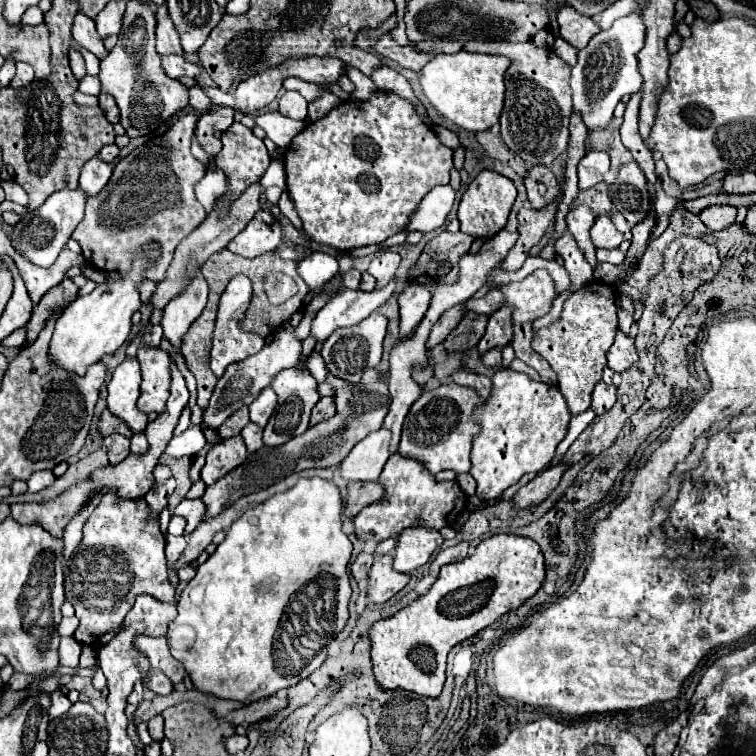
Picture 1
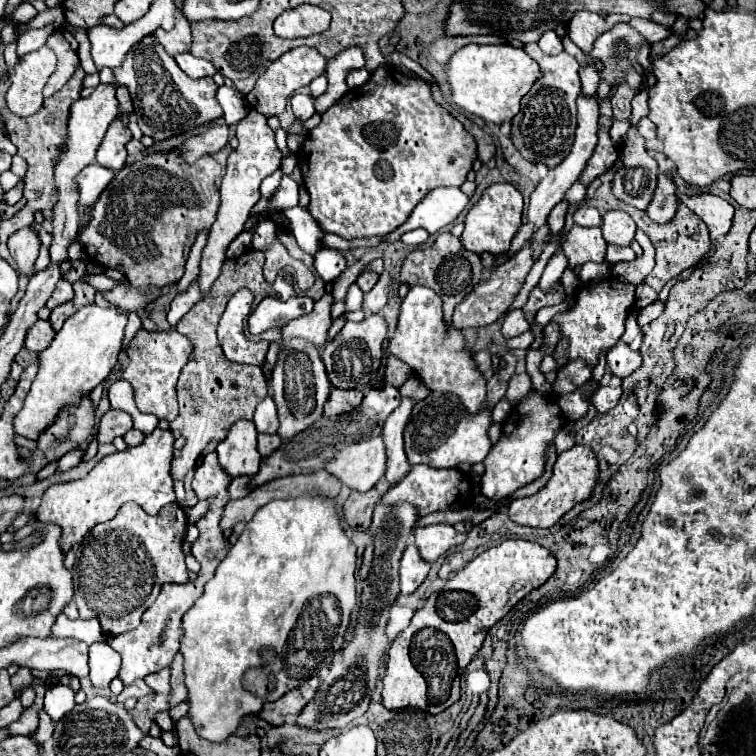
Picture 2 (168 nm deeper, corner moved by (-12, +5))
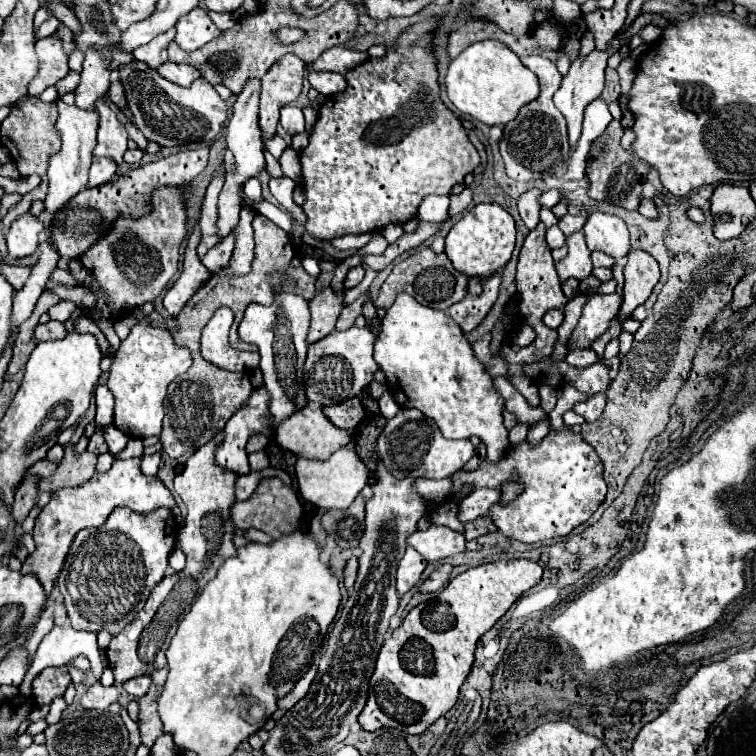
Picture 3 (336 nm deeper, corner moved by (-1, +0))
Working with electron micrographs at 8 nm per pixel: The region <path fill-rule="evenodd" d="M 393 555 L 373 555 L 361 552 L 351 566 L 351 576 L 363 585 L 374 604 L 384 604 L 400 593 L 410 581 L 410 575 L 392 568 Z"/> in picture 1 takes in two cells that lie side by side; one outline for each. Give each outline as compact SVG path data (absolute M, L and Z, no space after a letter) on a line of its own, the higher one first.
M362 551L361 554L358 554L358 557L354 560L350 571L355 582L364 585L374 560L375 555L369 554L368 552Z
M375 555L374 563L363 587L374 604L384 604L400 593L410 581L410 575L396 572L392 568L393 555Z

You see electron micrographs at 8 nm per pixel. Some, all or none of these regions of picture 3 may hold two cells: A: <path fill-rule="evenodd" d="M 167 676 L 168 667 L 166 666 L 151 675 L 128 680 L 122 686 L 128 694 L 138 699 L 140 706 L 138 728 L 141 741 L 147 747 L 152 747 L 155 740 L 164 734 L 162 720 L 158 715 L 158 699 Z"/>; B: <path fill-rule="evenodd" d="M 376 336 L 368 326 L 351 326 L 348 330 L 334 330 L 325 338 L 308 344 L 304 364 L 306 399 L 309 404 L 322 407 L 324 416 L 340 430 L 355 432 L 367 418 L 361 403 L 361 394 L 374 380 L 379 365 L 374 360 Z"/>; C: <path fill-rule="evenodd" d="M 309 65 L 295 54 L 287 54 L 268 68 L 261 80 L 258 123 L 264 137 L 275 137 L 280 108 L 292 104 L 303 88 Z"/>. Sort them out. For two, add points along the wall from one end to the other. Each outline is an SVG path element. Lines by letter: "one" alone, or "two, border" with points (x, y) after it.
A: two, border (150, 675), (151, 681), (148, 689), (142, 696), (137, 698)
B: two, border (360, 396), (355, 395), (339, 403), (322, 407)
C: one

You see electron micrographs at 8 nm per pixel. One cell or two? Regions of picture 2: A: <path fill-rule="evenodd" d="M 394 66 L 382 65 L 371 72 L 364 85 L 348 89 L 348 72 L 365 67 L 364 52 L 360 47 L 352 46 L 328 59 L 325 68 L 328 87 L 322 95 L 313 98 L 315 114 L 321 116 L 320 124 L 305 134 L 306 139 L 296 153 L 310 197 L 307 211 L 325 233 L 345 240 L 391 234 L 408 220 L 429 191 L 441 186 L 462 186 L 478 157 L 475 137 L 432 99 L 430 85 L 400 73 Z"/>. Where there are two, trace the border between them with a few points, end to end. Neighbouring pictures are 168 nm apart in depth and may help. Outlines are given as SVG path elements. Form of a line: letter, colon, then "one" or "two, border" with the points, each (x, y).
A: two, border (348, 89), (334, 103), (320, 115)

